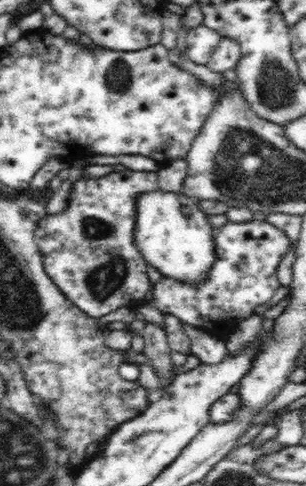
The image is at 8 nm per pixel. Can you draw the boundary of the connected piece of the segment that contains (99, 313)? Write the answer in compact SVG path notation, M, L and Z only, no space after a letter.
M125 168L100 178L84 175L72 184L68 203L60 213L43 215L37 223L34 241L37 243L45 271L55 285L77 309L99 319L117 308L130 306L136 300L148 300L152 283L147 275L147 262L134 243L136 202L138 194L159 189L156 172L135 171Z

